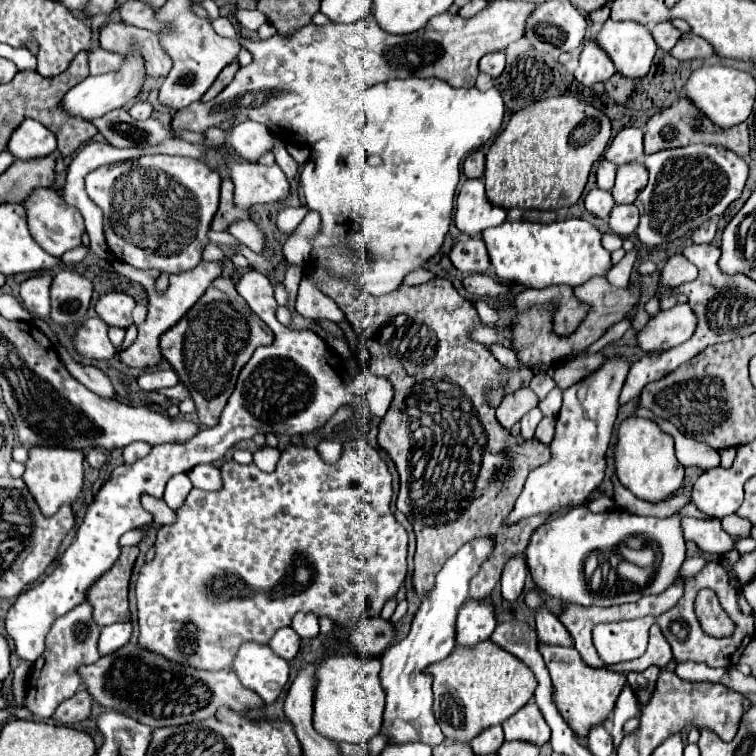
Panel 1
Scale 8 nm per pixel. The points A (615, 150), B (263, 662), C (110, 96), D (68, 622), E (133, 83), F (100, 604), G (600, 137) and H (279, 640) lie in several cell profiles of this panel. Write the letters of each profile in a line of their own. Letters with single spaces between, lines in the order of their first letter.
A
B
C E
D
F
G
H

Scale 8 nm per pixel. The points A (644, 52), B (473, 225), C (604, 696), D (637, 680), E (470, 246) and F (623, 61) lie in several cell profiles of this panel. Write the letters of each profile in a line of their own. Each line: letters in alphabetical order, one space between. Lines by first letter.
A F
B
C
D
E

